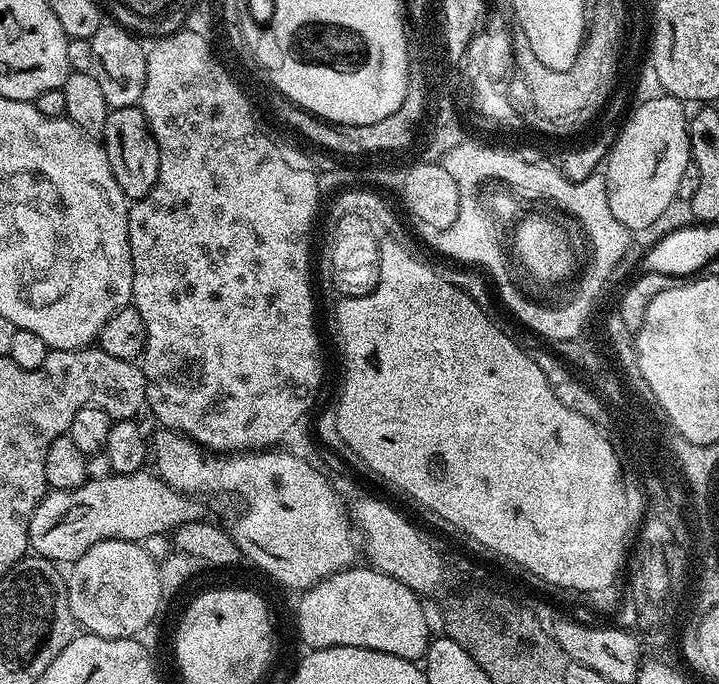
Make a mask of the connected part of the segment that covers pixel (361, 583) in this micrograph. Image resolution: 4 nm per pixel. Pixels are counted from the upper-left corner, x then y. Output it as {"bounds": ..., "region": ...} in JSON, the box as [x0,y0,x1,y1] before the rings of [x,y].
{"bounds":[294,567,430,661],"region":[[[360,567],[343,568],[307,589],[300,605],[294,608],[295,631],[300,631],[312,650],[354,646],[394,654],[403,660],[423,661],[430,635],[421,597],[384,572]]]}

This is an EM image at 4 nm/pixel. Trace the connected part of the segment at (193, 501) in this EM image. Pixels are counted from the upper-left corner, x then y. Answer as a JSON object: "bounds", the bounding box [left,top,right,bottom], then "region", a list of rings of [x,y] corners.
{"bounds":[28,470,206,562],"region":[[[148,470],[126,476],[88,479],[74,490],[49,490],[34,510],[28,527],[31,551],[53,562],[73,562],[95,543],[106,539],[143,542],[152,535],[165,535],[183,524],[203,521],[206,514],[199,499],[171,488]]]}

